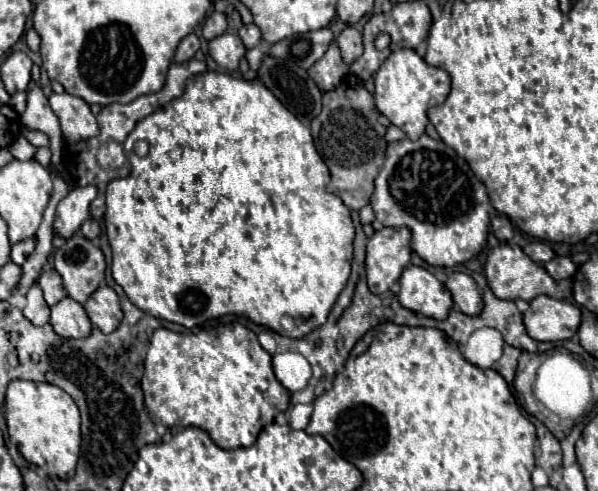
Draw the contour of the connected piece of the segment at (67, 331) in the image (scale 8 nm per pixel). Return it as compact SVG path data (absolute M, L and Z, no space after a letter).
M65 297L51 307L51 325L55 333L61 337L81 339L81 337L89 337L91 333L91 321L87 311L71 297Z

